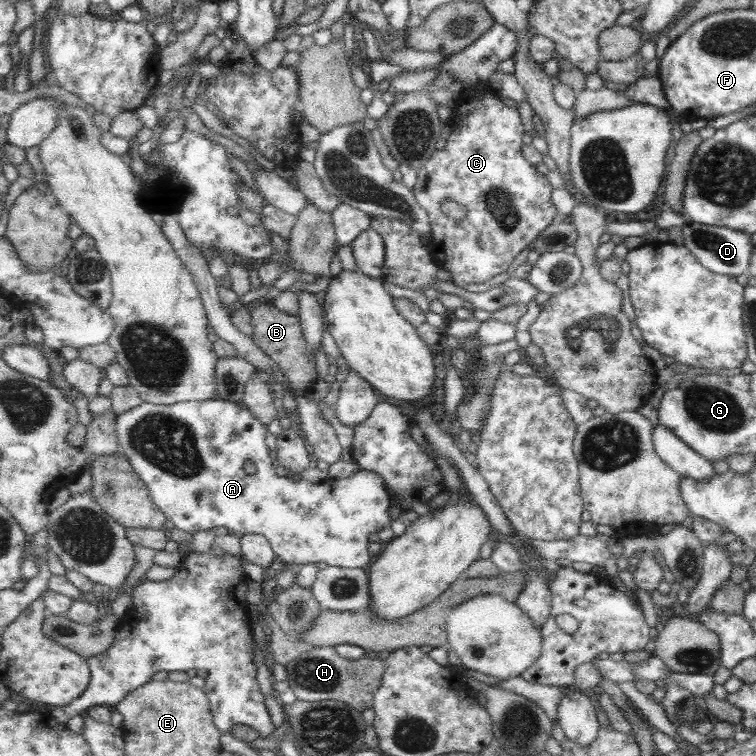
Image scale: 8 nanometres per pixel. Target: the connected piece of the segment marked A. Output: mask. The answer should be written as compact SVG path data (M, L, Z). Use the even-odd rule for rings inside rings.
M218 398L171 405L144 402L141 406L119 415L116 430L117 439L119 440L119 445L122 447L123 454L134 465L135 472L142 477L143 482L146 482L155 505L158 505L162 512L166 514L170 526L180 528L191 535L202 530L209 530L209 528L215 529L218 532L228 531L240 535L262 534L269 539L275 554L277 554L277 558L285 563L301 565L317 563L320 565L335 565L345 568L362 568L368 570L369 566L374 562L373 553L370 551L370 544L372 542L369 540L369 536L376 534L376 532L383 530L385 527L391 527L391 524L394 522L392 507L389 503L391 494L385 488L384 478L376 472L361 468L346 478L332 479L328 477L315 484L309 482L309 480L305 480L305 478L294 480L291 476L279 476L276 472L276 461L271 458L269 448L265 444L267 427L251 413L250 409L247 409L241 403ZM247 462L252 462L256 467L253 474L247 474L243 470L243 466Z

